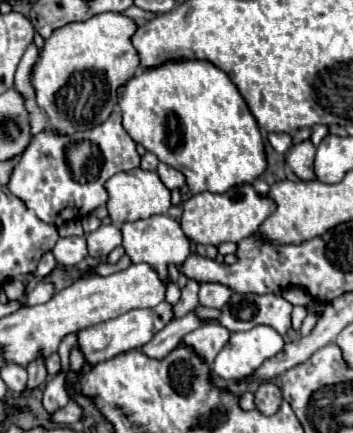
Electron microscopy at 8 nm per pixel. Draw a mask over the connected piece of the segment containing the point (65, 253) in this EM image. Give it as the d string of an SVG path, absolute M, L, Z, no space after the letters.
M73 236L73 238L59 238L53 246L53 254L59 266L71 268L77 266L87 256L87 242L85 236Z

